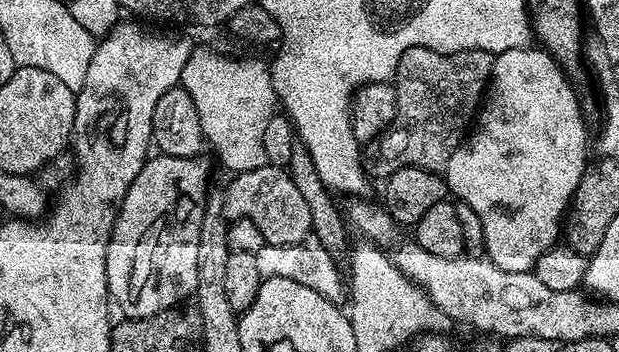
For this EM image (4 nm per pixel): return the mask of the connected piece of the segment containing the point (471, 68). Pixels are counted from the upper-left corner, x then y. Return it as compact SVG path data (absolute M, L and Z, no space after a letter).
M412 47L404 51L398 60L398 71L392 78L394 90L398 92L398 114L394 117L393 125L382 134L376 145L379 167L386 169L387 174L404 167L445 170L448 159L452 159L452 151L456 151L456 147L462 144L484 100L494 58L495 54L479 49L441 53L428 47Z

